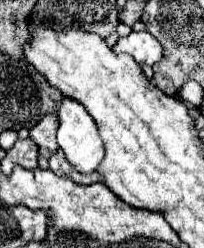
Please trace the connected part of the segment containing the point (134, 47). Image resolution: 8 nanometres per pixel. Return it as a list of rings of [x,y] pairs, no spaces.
[[[148,31],[130,33],[128,37],[118,39],[118,43],[112,49],[114,49],[114,53],[132,55],[136,59],[136,63],[154,65],[162,59],[162,45]]]

